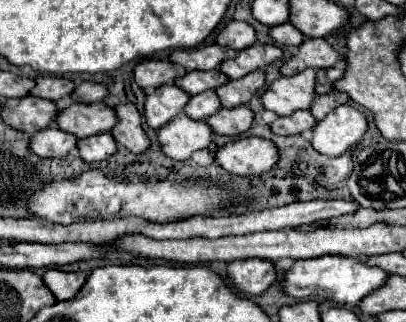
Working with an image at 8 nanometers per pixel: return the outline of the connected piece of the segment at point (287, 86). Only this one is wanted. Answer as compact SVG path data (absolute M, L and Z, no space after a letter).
M314 69L276 79L260 97L264 109L274 111L276 115L290 115L292 111L308 109L314 99L314 79Z

